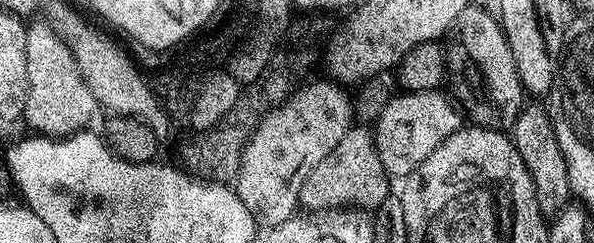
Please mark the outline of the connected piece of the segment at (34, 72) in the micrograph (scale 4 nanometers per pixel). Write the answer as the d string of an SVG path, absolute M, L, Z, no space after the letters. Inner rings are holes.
M35 19L26 24L26 101L22 114L27 129L61 138L79 132L94 116L96 101L92 90L82 81L74 55L53 23Z

